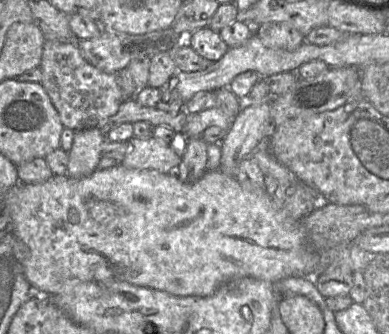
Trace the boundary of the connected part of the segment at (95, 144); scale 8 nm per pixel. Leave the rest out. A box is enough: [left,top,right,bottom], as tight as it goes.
[68,127,106,179]

